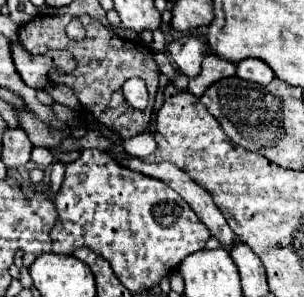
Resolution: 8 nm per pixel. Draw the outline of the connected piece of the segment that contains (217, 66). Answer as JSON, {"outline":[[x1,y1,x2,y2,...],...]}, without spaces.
{"outline":[[208,54,202,62,202,72,190,80,188,92,192,92,194,96,202,96,206,92,208,86,212,86,214,82,234,76,236,74,236,66,232,62,222,62,218,58,214,58,214,54]]}

